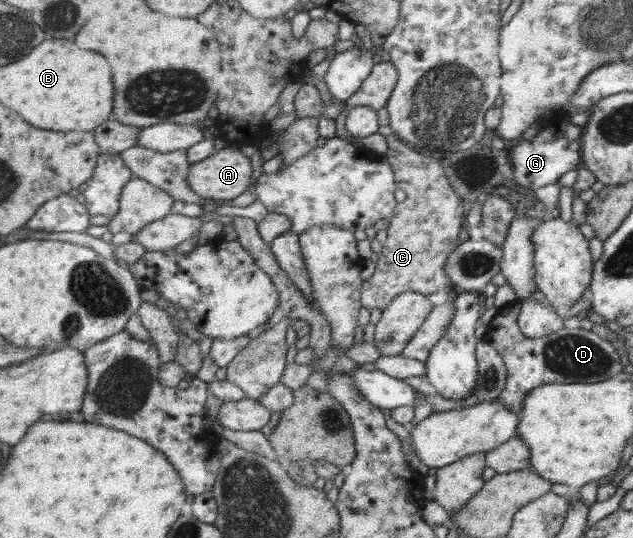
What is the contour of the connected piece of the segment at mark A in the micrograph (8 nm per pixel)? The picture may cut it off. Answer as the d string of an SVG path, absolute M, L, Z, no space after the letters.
M224 146L201 162L193 162L187 181L201 197L233 200L251 184L253 166L249 157L236 148Z

